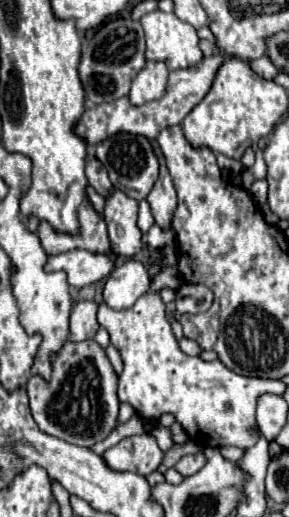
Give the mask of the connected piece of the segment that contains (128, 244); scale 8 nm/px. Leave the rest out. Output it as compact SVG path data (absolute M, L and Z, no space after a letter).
M116 186L104 204L104 220L108 226L112 248L118 256L134 256L142 248L142 232L136 226L138 202L124 196Z

